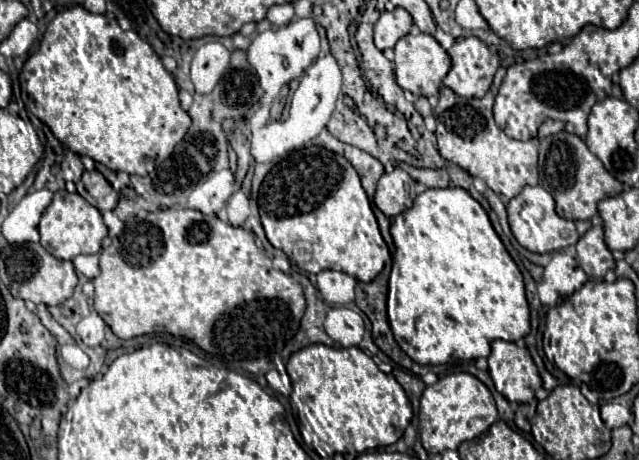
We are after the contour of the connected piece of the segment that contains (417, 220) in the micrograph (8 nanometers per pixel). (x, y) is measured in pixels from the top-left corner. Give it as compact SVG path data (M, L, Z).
M460 187L426 189L406 213L392 219L390 233L396 251L388 281L388 321L396 343L412 361L440 365L451 359L488 357L490 341L518 341L530 331L522 273L492 229L486 211L468 191Z

